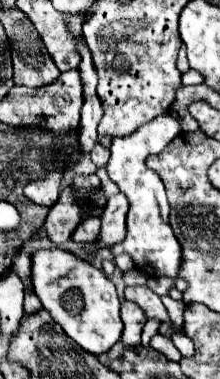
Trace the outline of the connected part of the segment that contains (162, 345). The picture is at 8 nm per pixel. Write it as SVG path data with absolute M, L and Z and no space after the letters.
M156 333L154 337L152 337L152 343L150 343L150 347L154 347L156 351L160 351L162 355L166 355L170 361L180 361L182 357L180 357L180 351L174 347L174 343L172 343L172 339L170 337L166 337L166 335L160 335L160 333Z

